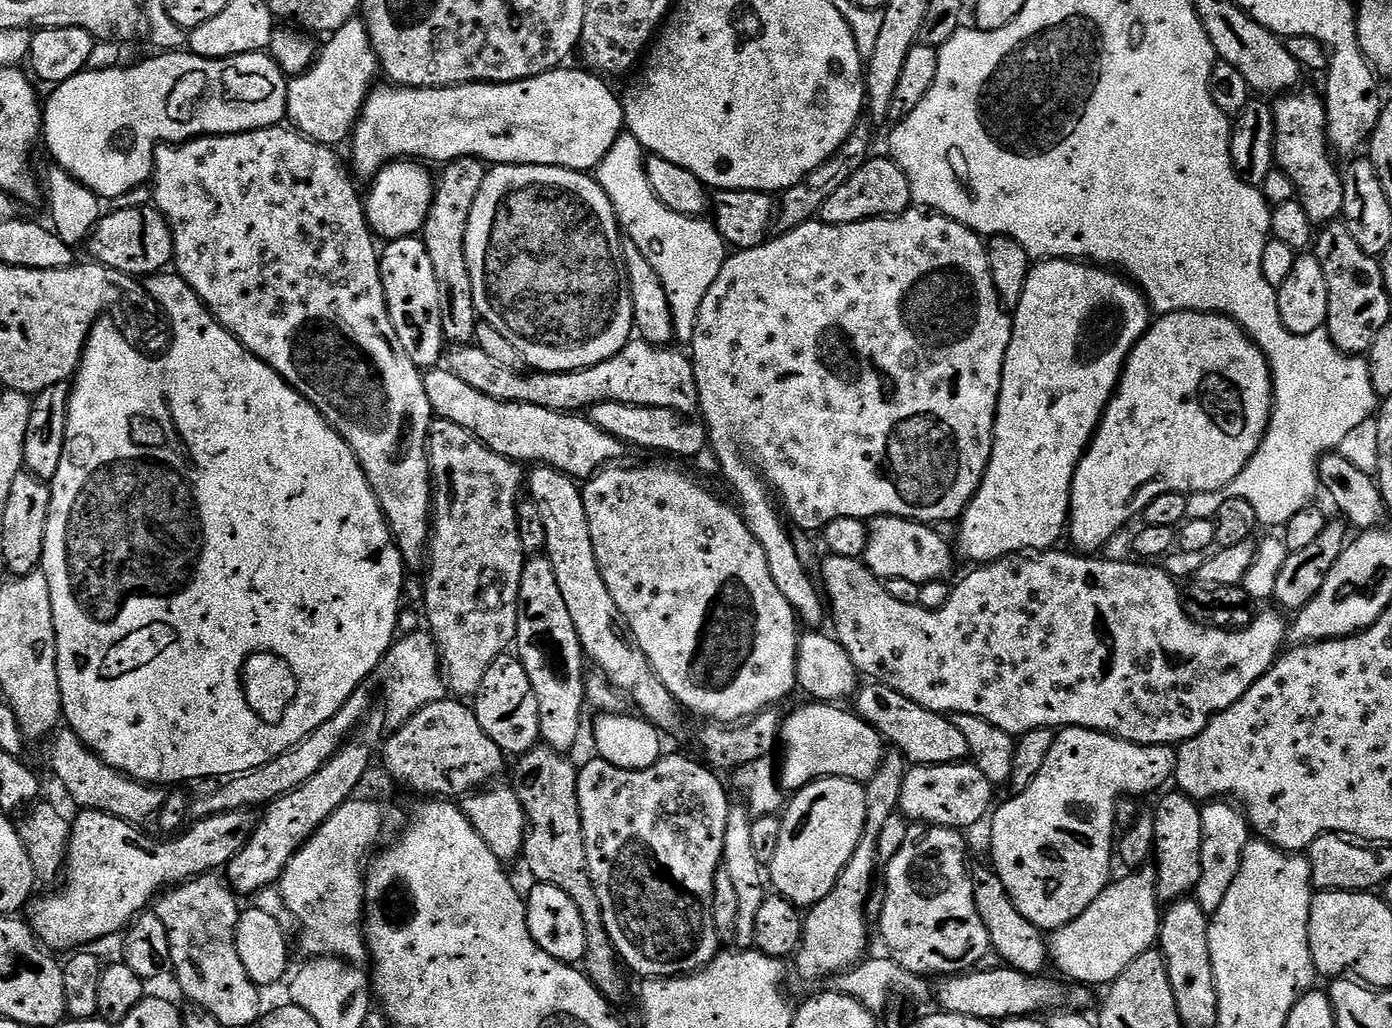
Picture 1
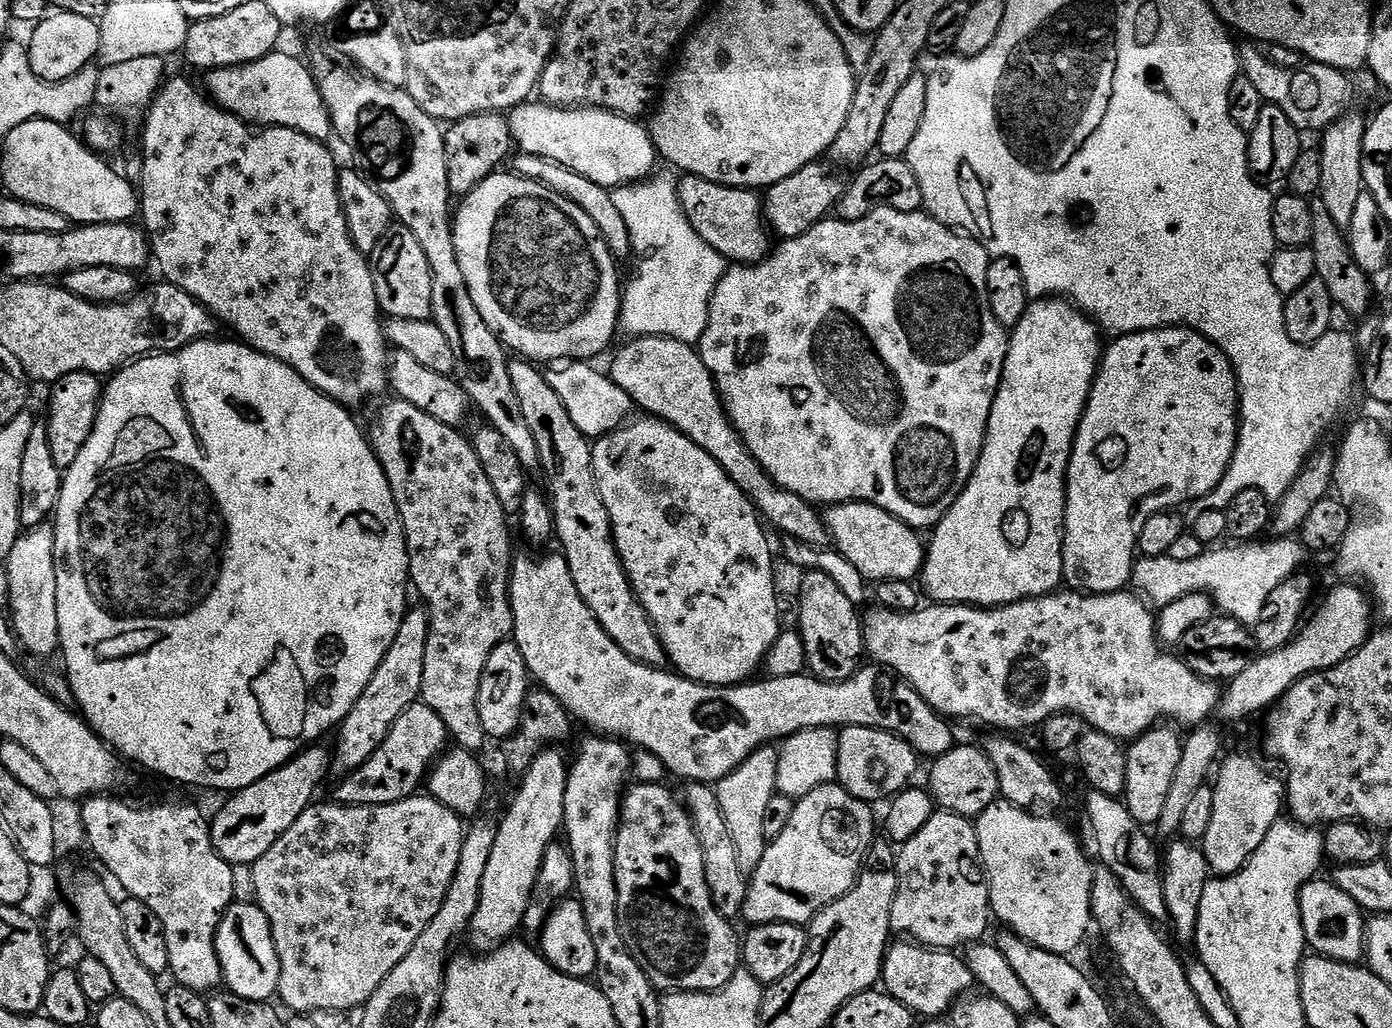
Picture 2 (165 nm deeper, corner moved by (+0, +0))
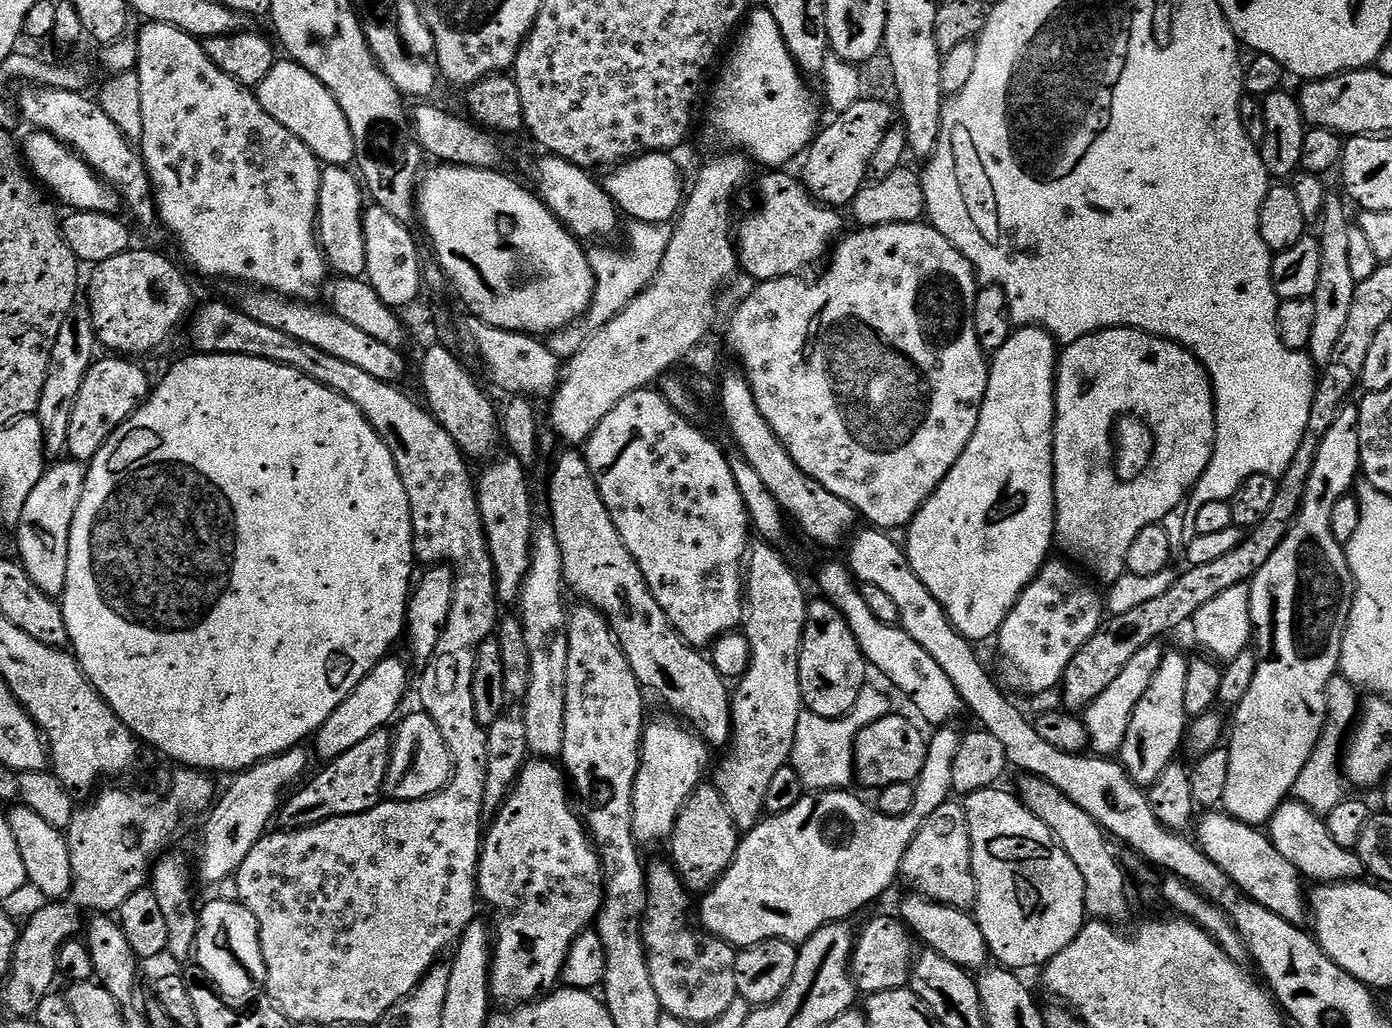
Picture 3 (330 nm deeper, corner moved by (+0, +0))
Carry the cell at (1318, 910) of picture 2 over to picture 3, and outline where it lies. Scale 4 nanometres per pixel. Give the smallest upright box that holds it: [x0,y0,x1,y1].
[1194,810,1306,925]

